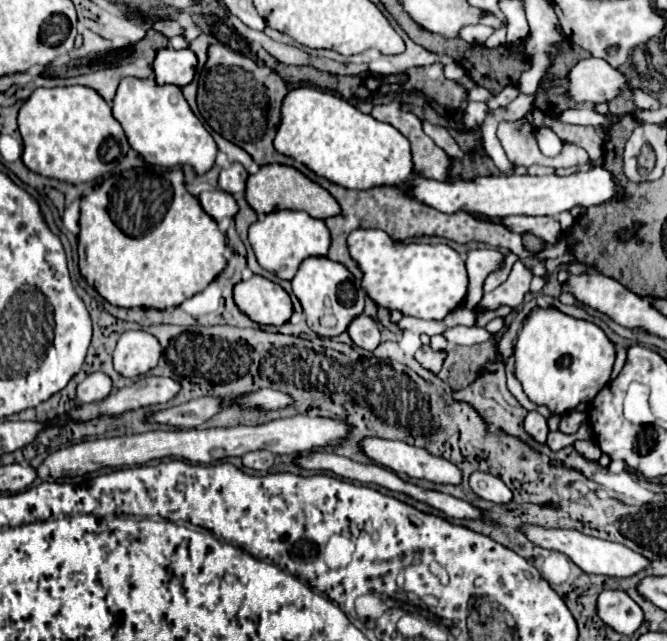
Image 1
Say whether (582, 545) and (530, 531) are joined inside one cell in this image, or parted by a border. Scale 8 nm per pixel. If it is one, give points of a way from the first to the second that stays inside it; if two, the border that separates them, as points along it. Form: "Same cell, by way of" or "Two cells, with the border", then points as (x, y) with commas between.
Same cell, by way of (563, 547), (554, 539)

